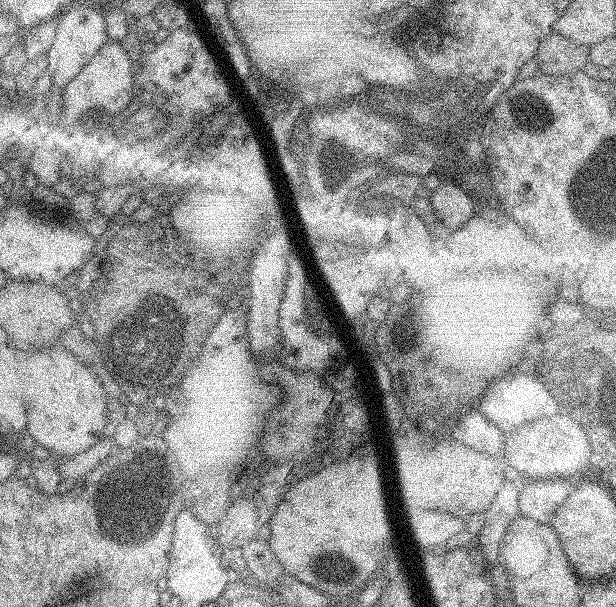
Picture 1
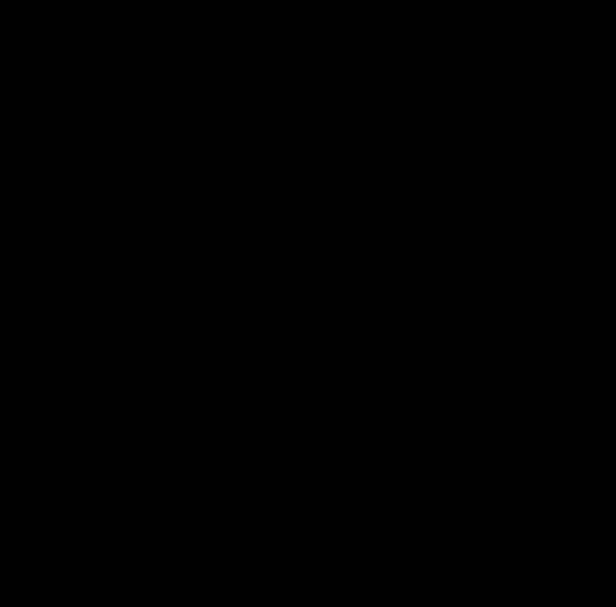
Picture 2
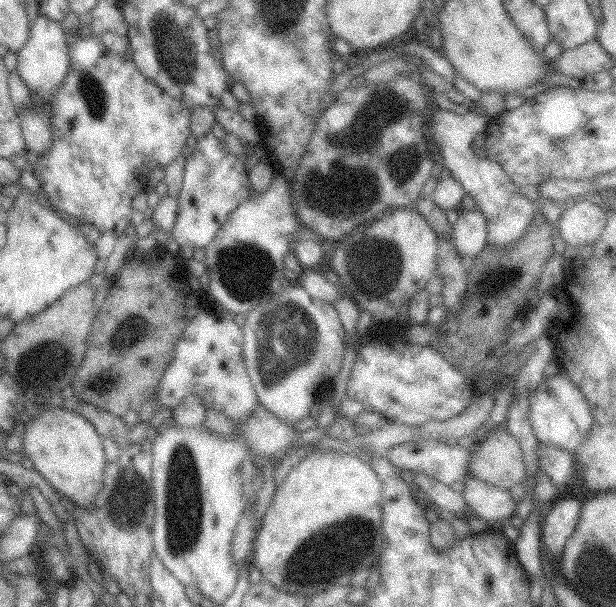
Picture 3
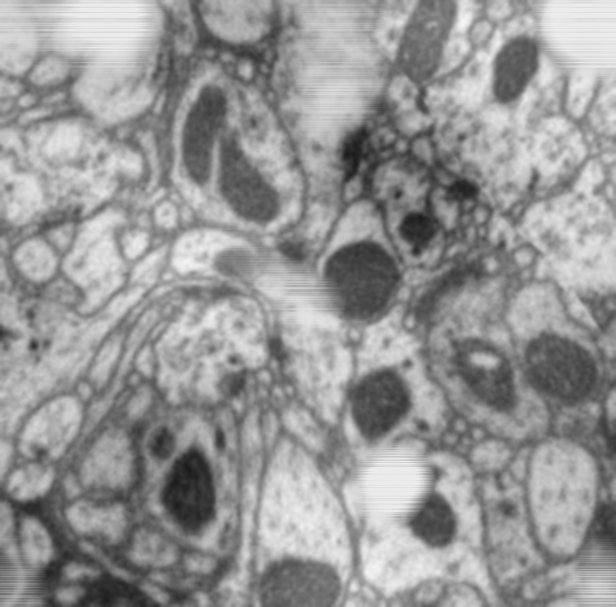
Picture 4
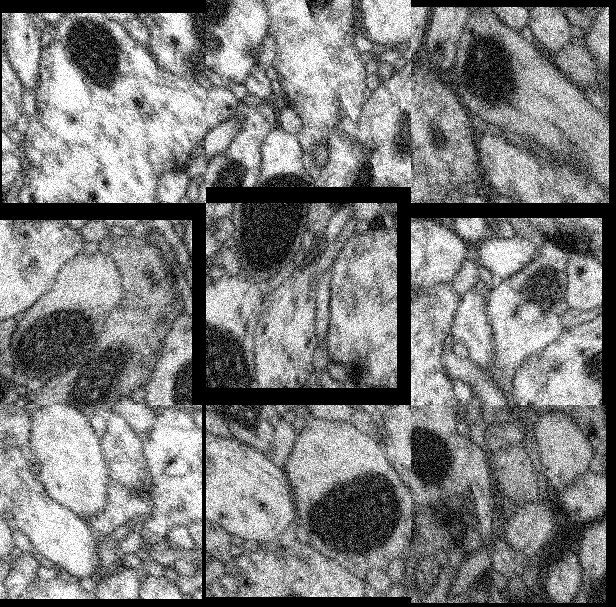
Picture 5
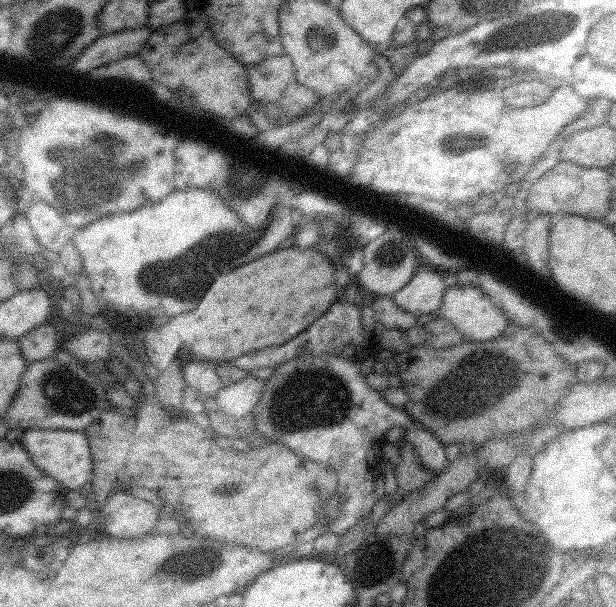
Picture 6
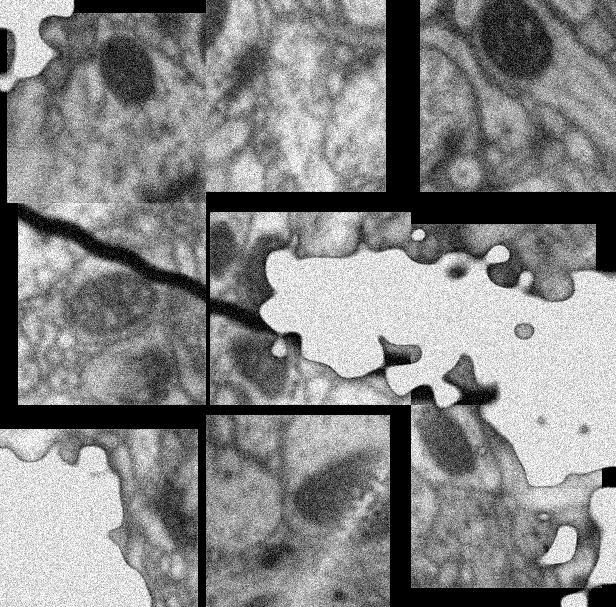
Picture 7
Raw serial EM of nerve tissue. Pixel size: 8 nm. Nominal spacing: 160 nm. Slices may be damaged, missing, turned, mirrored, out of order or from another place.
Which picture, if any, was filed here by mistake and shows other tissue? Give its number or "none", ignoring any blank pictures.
6

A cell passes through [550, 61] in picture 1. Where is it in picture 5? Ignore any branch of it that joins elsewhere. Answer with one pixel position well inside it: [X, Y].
[574, 63]

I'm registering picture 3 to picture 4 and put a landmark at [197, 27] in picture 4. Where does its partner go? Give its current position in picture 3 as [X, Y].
[418, 31]

